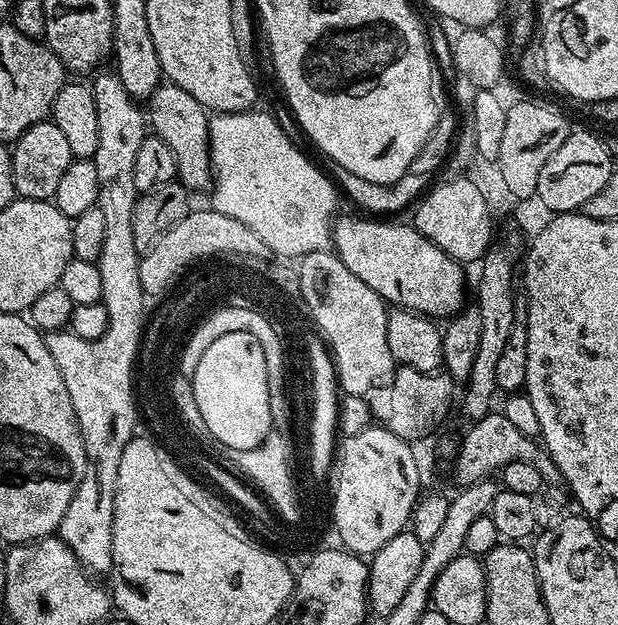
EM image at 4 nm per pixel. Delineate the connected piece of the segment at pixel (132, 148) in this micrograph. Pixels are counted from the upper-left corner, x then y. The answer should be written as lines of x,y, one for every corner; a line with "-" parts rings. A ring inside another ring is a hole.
97,73
92,76
91,86
93,89
93,96
95,97
95,114
97,114
98,124
99,124
99,149
95,149
95,153
93,154
92,160
95,165
95,169
99,173
99,197
97,198
97,205
99,209
103,209
103,218
104,218
104,236
103,236
103,253
99,253
99,257
97,258
97,268
99,269
99,274
103,276
103,297
101,298
101,302
105,304
105,308
107,309
107,317
109,318
109,324
107,325
107,333
103,333
103,337
99,337
95,341
83,341
83,337
75,337
73,332
66,329
64,331
51,331
45,335
45,344
47,345
47,349
51,349
51,357
55,357
55,365
59,365
59,373
63,373
63,381
67,385
67,393
71,393
71,405
75,405
75,417
79,421
79,429
81,430
81,436
83,437
83,445
85,446
85,456
87,457
87,465
85,466
85,476
83,477
83,481
79,485
79,489
75,493
75,497
71,497
71,505
67,505
67,513
63,513
63,521
61,522
61,526
59,528
59,537
63,542
69,546
71,549
71,553
75,558
77,558
81,566
85,568
86,571
90,573
97,573
96,571
105,571
105,573
112,572
113,570
113,554
111,553
111,537
113,536
113,514
115,513
115,481
119,477
119,457
123,457
123,449
127,449
127,445
131,440
135,437
135,432
133,431
137,427
137,415
139,419
139,403
135,398
135,393
133,397
133,362
134,365
138,362
138,350
141,346
142,334
146,328
147,322
147,312
145,313
145,302
147,302
147,296
145,290
143,289
143,285
139,281
139,265
141,264
142,252
138,251
137,246
135,245
135,233
131,233
131,217
135,213
135,205
137,204
138,192
135,189
135,157
139,153
139,145
143,145
143,141
145,140
147,134
147,115
144,110
141,111
139,108
138,100
133,99
131,97
131,93
127,93
127,89
123,89
123,81
119,81
119,77
116,73
109,73
109,75
101,75
102,73

